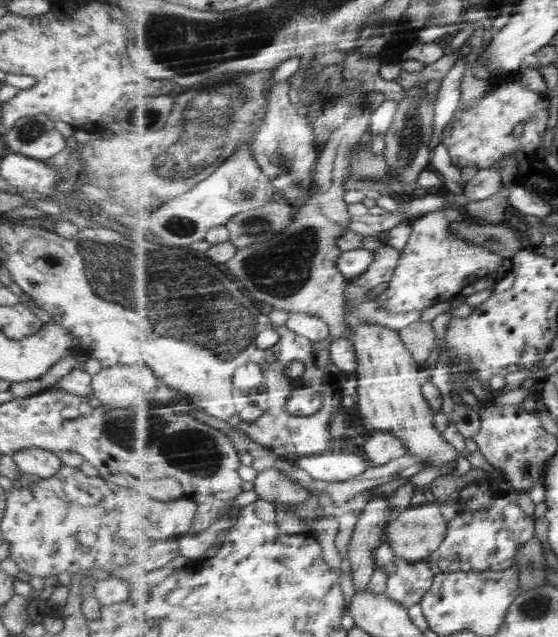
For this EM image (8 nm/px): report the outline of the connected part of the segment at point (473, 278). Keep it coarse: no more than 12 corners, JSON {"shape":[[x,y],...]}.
{"shape":[[446,207],[413,221],[387,312],[428,309],[495,287],[513,261],[452,231]]}

